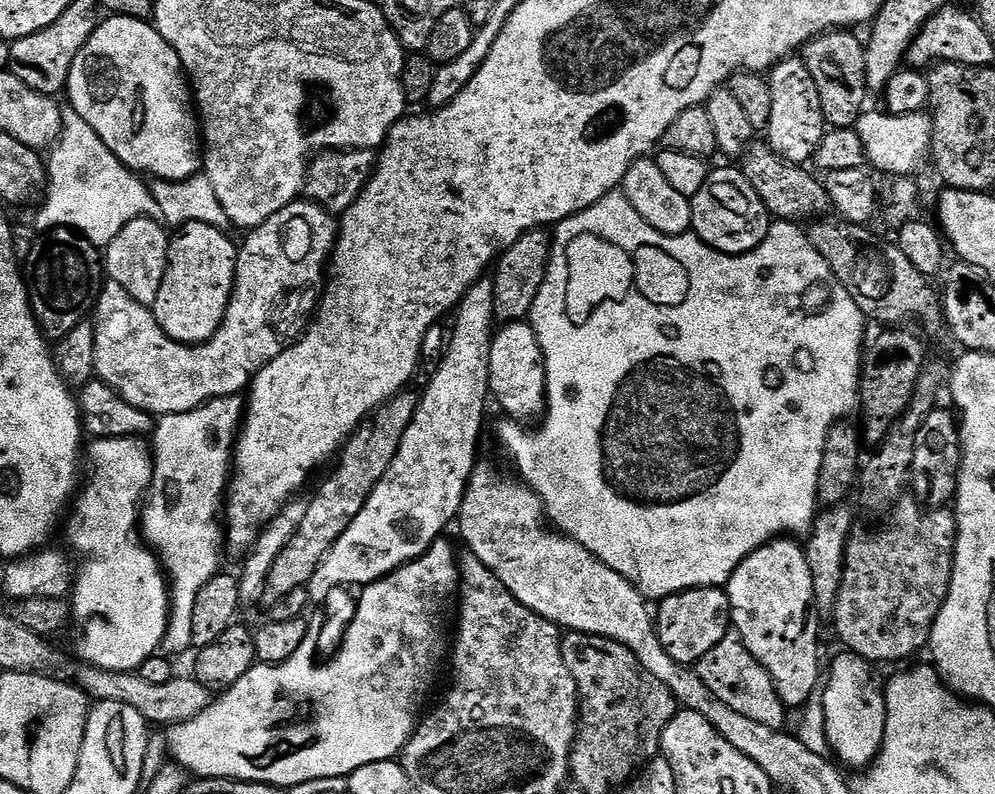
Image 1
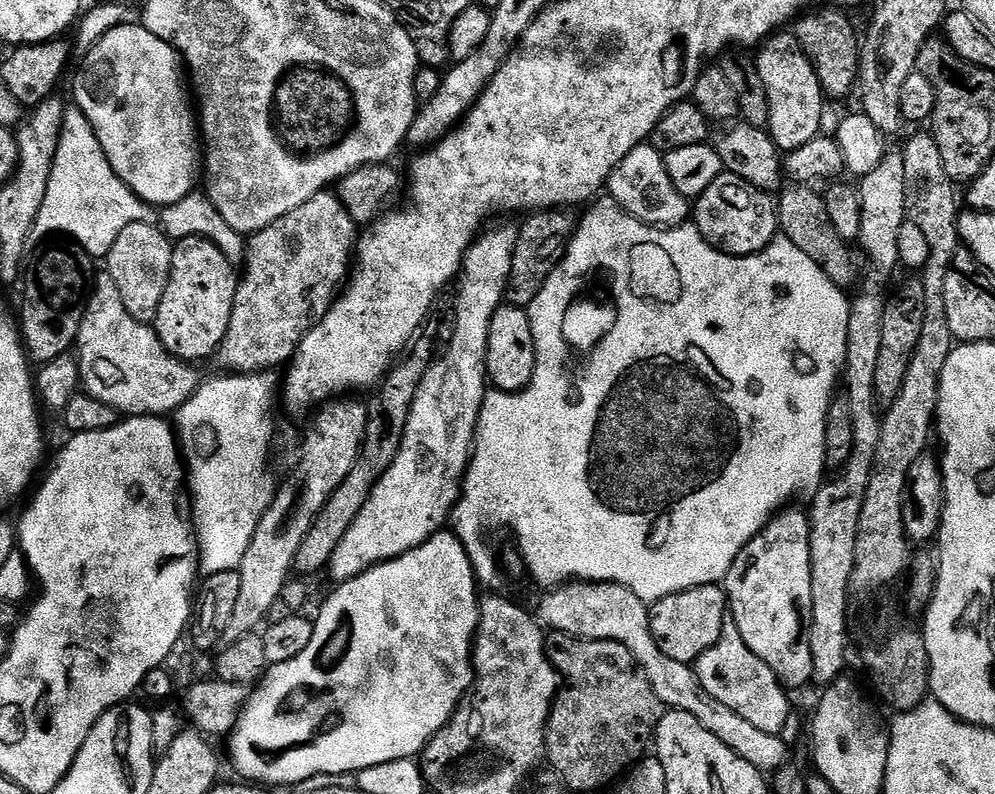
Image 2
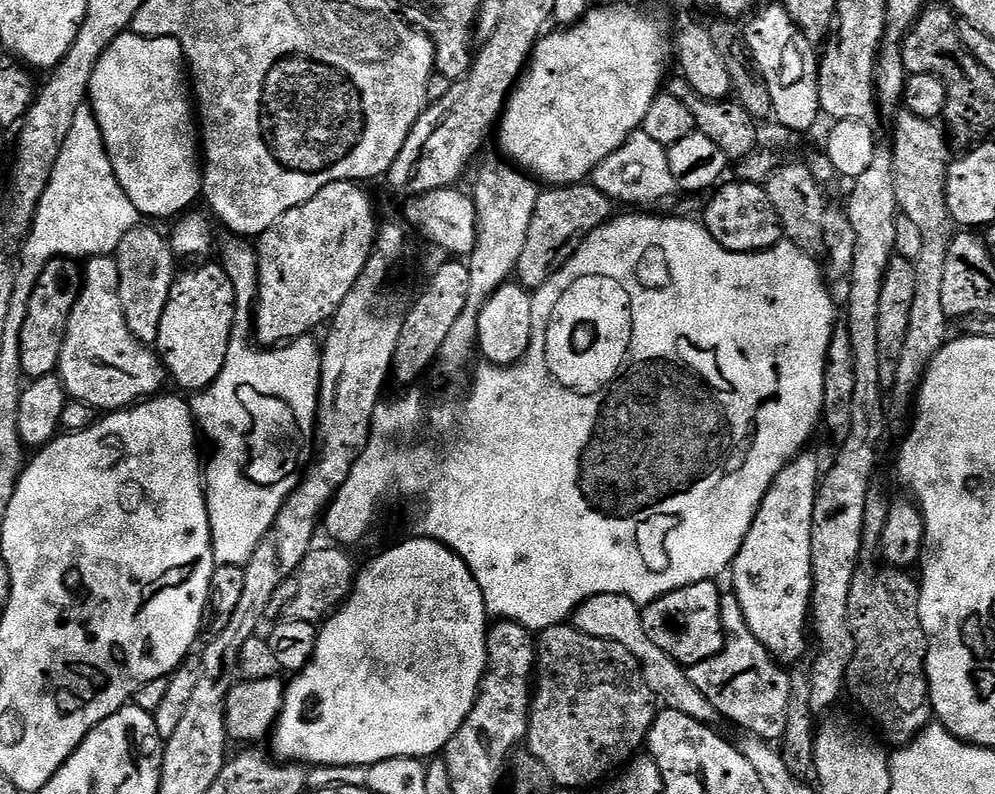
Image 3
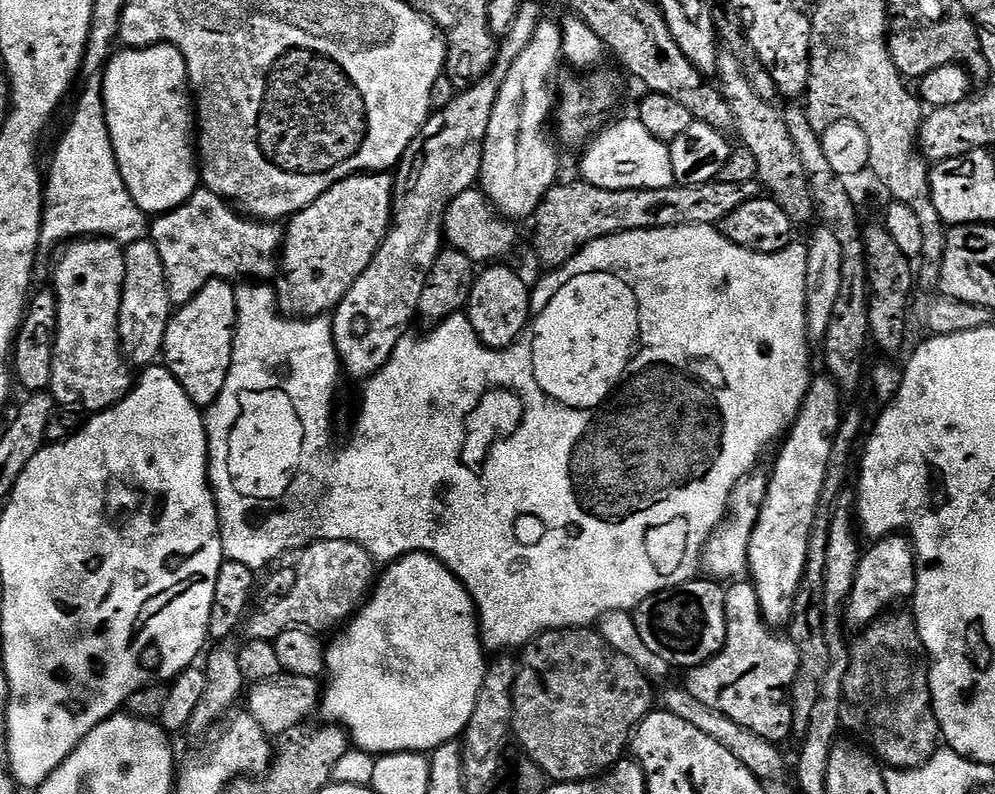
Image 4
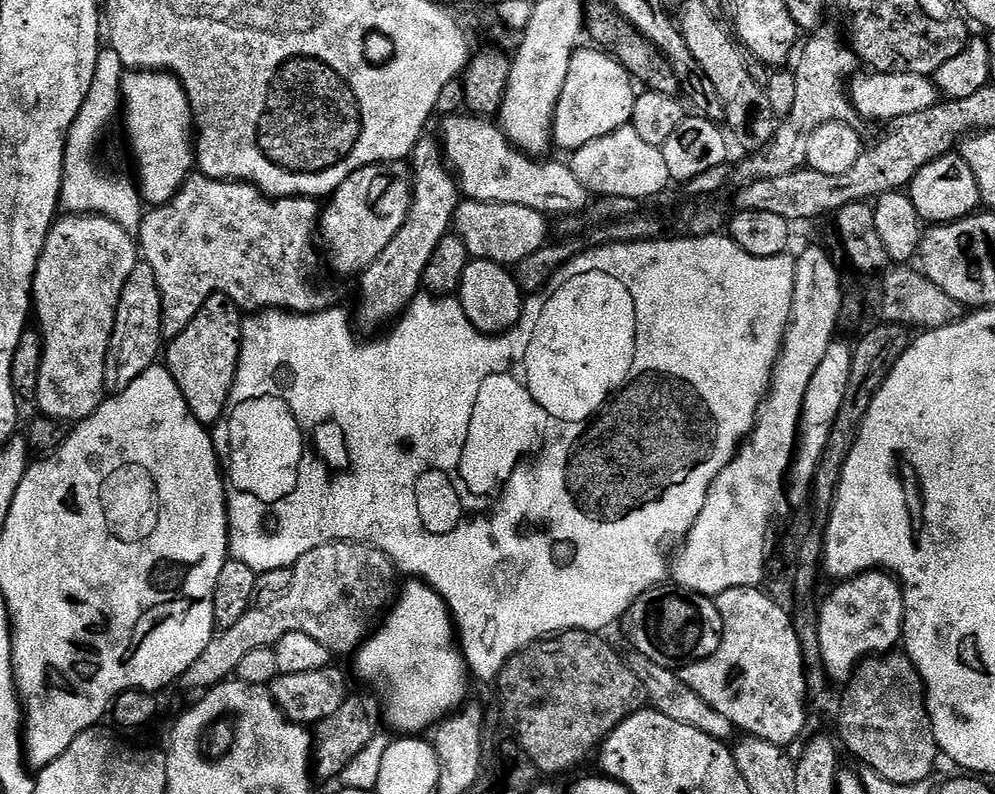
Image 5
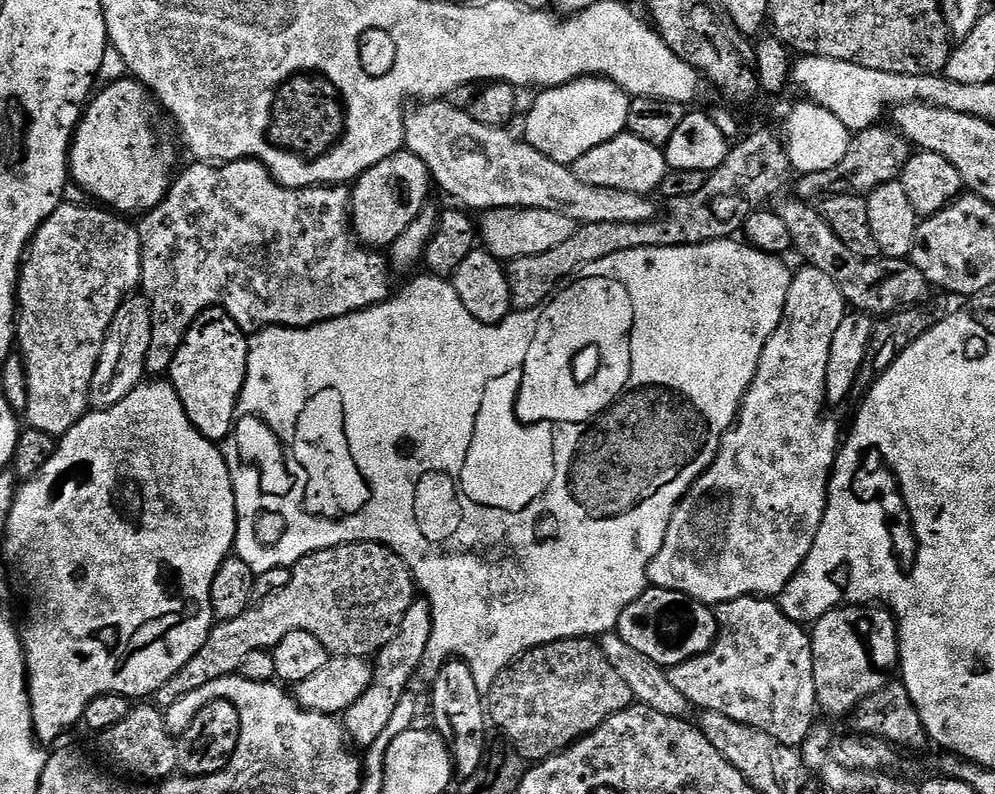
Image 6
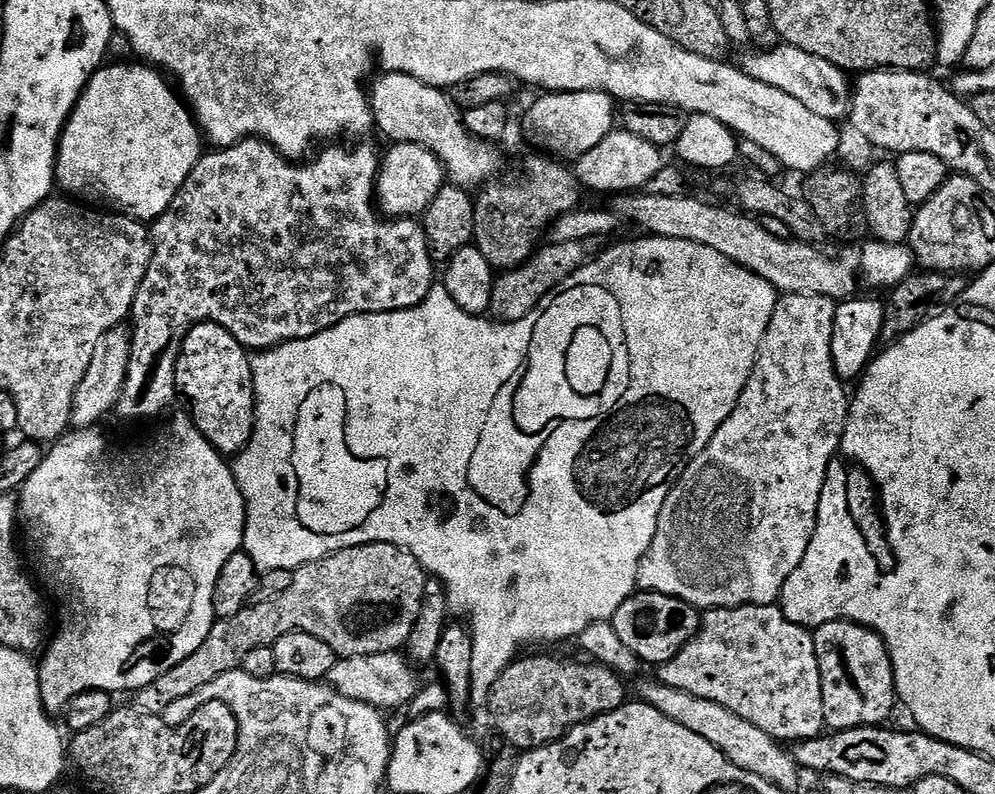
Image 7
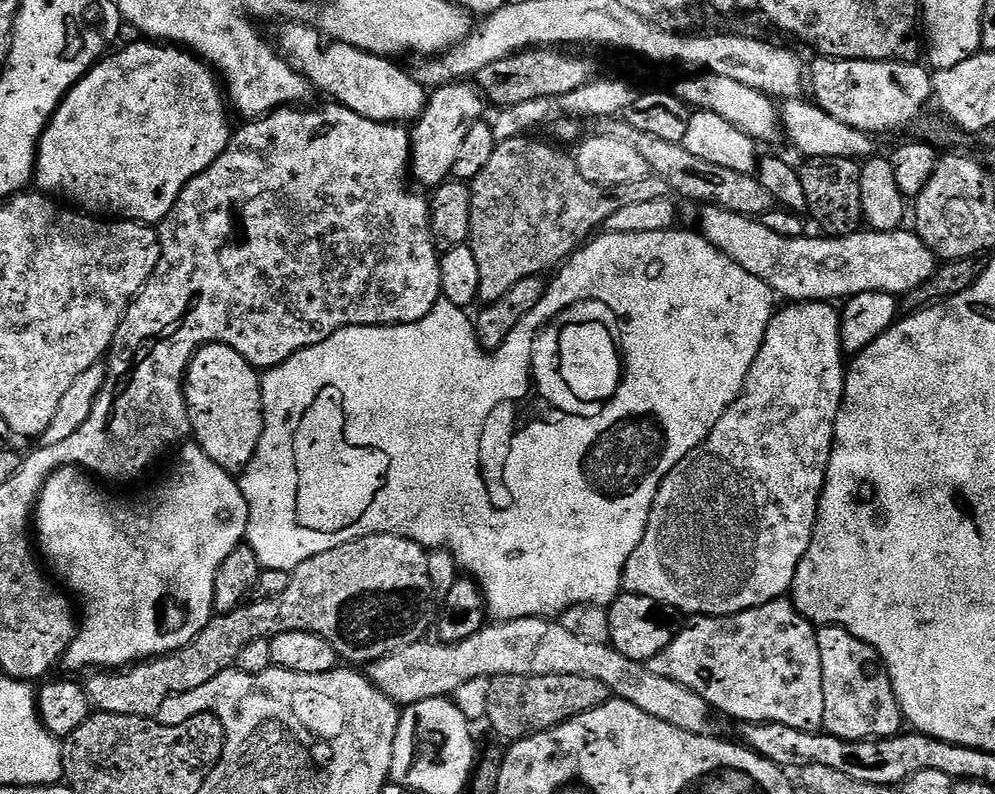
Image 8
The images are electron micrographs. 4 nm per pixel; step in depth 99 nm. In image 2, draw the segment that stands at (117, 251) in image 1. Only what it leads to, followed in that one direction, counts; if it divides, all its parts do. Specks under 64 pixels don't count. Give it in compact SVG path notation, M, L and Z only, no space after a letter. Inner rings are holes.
M139 223L127 226L106 257L107 275L114 278L118 294L130 310L135 320L143 324L152 324L158 314L158 305L162 303L162 294L166 294L166 282L170 278L173 241L164 233L164 229L155 223Z

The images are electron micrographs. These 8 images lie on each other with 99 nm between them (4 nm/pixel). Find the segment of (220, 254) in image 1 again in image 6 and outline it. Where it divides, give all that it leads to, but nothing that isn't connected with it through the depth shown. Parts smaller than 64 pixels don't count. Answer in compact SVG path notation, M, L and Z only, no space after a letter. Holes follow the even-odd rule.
M207 308L188 328L166 373L194 426L213 442L227 441L236 424L248 369L249 337L223 308Z

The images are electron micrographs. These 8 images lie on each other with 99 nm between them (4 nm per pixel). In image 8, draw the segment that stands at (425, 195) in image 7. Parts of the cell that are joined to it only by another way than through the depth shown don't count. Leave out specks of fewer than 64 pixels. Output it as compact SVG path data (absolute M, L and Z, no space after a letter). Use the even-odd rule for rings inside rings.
M453 82L443 84L427 97L426 107L415 123L416 129L411 129L412 158L410 172L420 184L425 184L428 190L435 190L449 179L454 170L454 161L458 158L458 149L470 134L473 124L481 119L486 107L485 97L479 87L468 82Z

